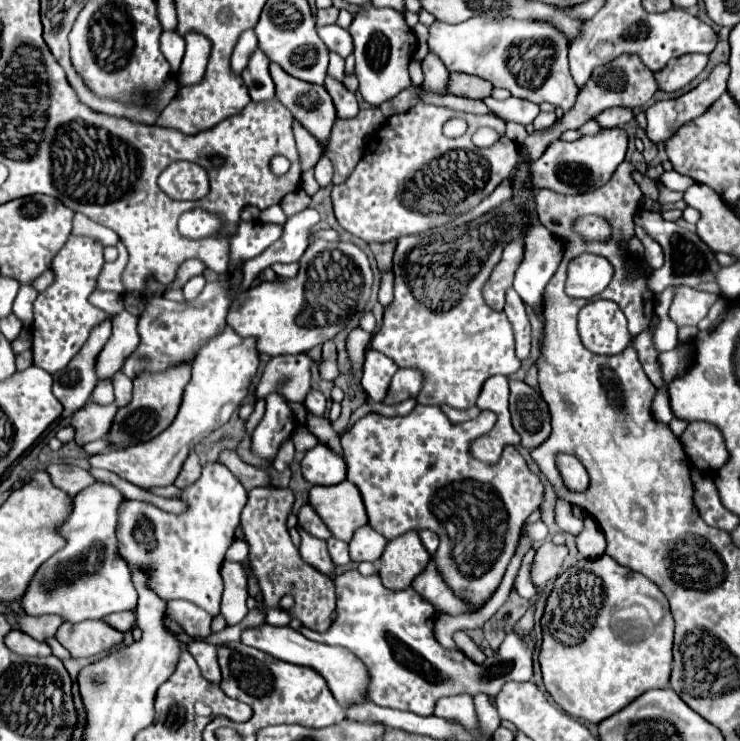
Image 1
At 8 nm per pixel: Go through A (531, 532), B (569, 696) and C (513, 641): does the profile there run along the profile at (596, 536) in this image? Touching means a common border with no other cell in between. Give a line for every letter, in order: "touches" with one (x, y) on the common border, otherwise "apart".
A: apart
B: touches (592, 558)
C: apart

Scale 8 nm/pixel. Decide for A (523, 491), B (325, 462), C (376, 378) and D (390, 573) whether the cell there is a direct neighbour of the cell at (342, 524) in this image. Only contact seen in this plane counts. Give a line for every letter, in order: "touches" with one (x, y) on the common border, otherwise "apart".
A: touches (361, 497)
B: touches (329, 485)
C: apart
D: apart

